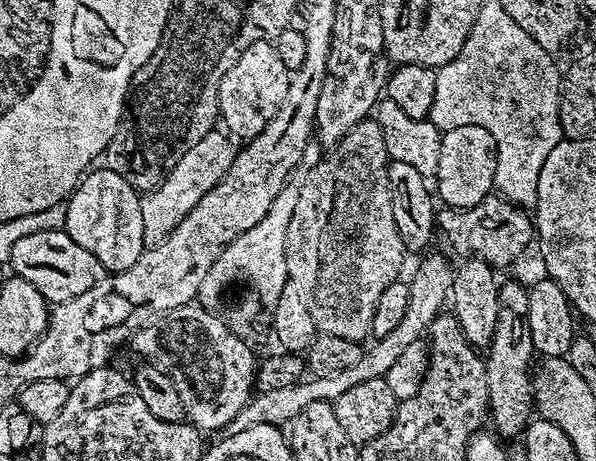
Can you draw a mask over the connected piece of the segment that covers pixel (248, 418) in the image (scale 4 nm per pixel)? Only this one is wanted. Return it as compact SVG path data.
M425 253L416 272L409 279L406 310L402 319L390 333L377 337L372 343L369 343L364 348L357 360L344 370L338 371L337 374L326 376L315 376L306 378L294 386L286 386L283 389L270 390L257 393L251 397L248 404L242 408L226 424L222 429L223 437L233 437L234 434L240 434L244 430L248 430L250 426L274 425L282 428L289 425L294 418L310 406L311 402L326 401L332 403L337 400L342 394L350 390L353 386L358 386L361 382L368 382L372 378L383 379L394 366L399 355L407 349L408 346L417 343L427 331L429 325L432 324L434 317L438 316L443 311L443 304L447 303L451 295L453 284L453 265L440 254Z

